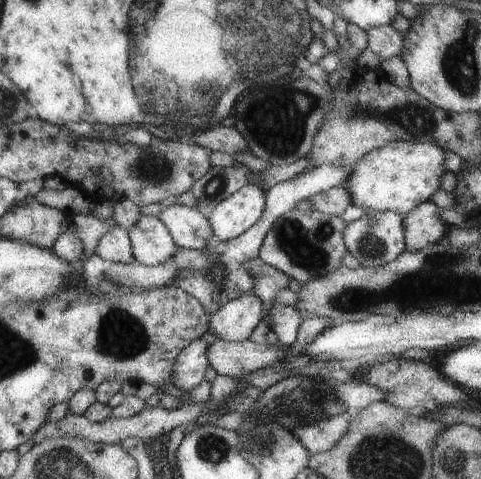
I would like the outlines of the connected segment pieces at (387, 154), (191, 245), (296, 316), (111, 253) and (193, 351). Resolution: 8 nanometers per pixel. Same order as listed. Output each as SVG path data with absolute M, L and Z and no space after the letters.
M392 141L376 148L350 167L348 192L353 205L366 211L394 211L406 215L418 204L430 201L432 194L440 188L440 178L447 172L444 160L446 150L430 141Z
M168 203L168 206L164 206L164 210L160 212L158 218L166 224L166 228L170 231L176 246L180 249L202 249L215 241L210 221L197 208Z
M272 305L268 322L270 322L269 328L277 336L278 346L290 348L296 342L296 333L302 321L302 315L298 310L294 310L294 307Z
M118 226L105 234L98 246L98 254L106 263L132 263L134 261L133 243L130 229Z
M196 339L177 356L172 368L172 384L180 390L191 391L202 380L209 365L209 345L206 340Z

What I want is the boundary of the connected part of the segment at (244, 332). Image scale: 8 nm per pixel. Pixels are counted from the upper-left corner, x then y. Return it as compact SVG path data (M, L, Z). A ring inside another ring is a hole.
M241 294L209 315L209 332L227 341L250 338L262 319L262 299L253 294Z

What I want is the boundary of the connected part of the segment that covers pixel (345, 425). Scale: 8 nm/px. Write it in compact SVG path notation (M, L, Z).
M346 411L316 424L298 426L291 432L309 449L310 455L315 455L330 450L348 432L352 418L351 412Z

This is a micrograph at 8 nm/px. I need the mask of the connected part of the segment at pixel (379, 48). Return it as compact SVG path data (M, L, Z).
M380 25L366 31L367 46L382 60L397 57L404 52L405 35L391 25Z

